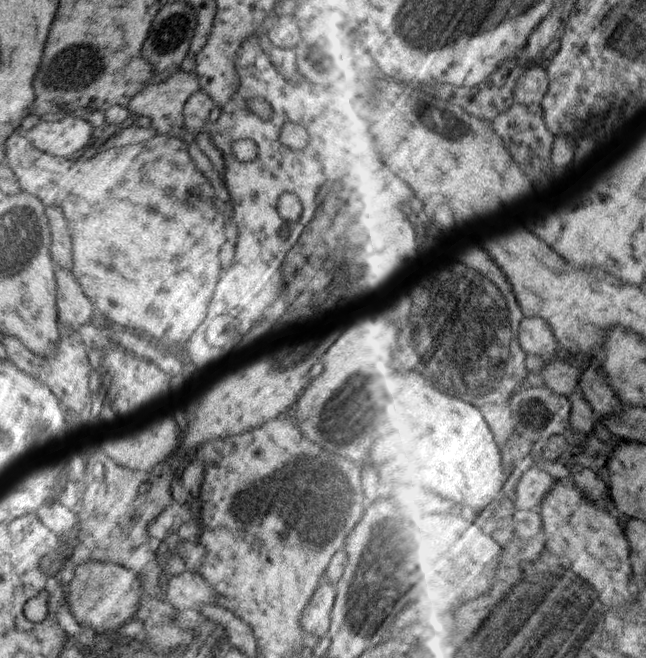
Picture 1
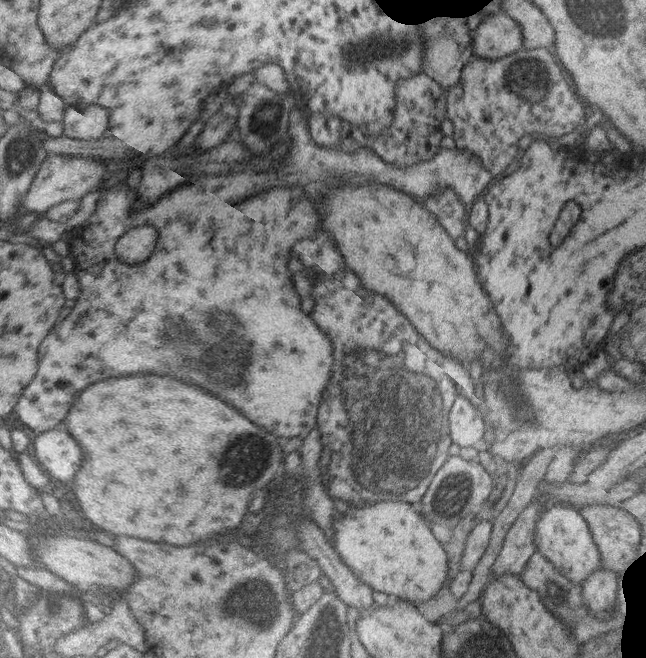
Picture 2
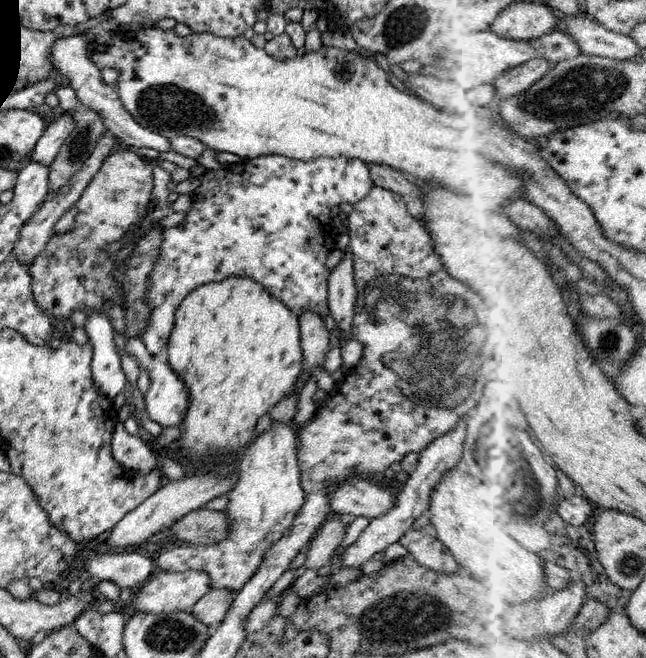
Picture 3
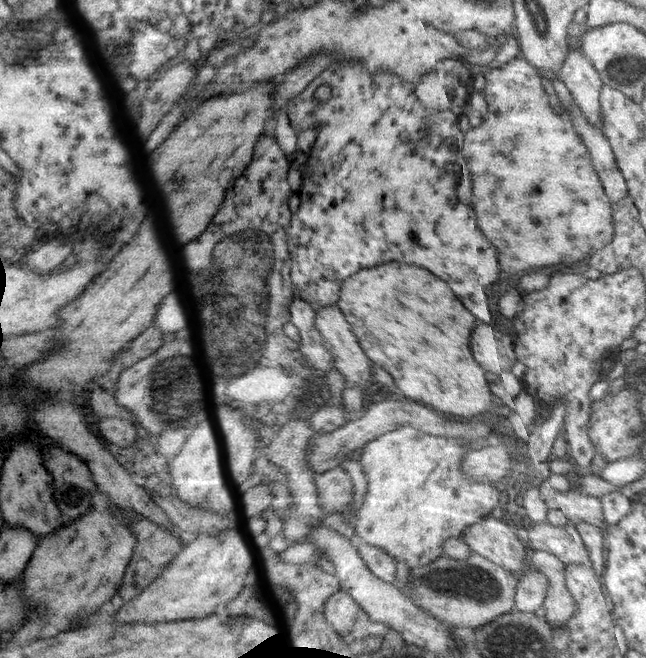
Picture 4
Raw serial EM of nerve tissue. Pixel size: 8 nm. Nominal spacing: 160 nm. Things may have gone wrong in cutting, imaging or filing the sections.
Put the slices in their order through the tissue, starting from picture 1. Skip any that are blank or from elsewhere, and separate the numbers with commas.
1, 2, 4, 3

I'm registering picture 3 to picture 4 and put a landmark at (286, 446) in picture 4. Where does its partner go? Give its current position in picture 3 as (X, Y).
(385, 478)

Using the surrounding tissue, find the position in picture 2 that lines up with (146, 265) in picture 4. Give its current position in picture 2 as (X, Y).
(516, 397)

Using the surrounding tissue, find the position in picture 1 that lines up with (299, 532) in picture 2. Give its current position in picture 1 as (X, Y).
(367, 404)

